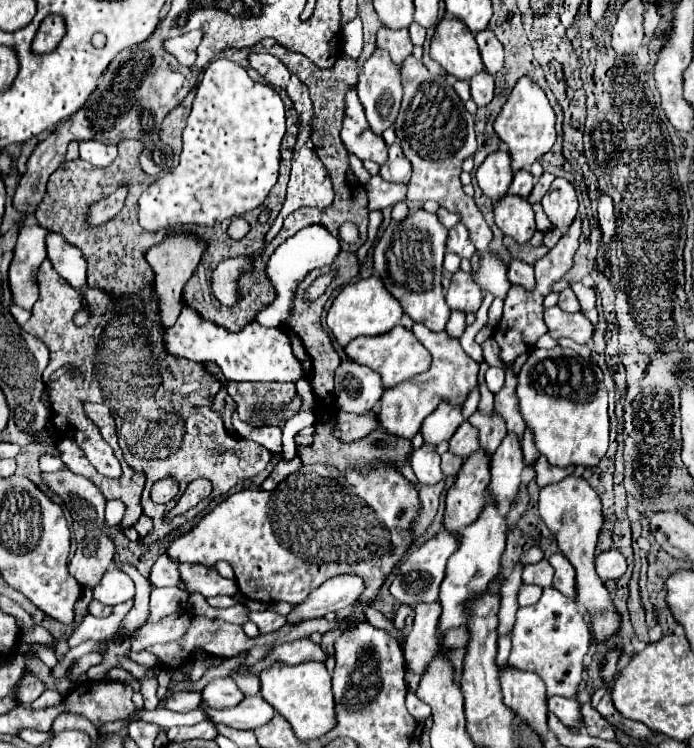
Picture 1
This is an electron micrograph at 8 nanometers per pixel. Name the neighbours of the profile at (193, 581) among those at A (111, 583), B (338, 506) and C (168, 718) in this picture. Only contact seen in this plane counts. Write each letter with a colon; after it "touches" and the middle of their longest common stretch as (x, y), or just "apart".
A: apart
B: touches (197, 563)
C: apart

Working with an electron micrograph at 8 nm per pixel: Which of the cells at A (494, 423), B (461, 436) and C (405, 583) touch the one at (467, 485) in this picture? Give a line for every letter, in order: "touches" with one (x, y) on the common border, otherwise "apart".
A: touches (484, 452)
B: touches (472, 454)
C: touches (450, 531)

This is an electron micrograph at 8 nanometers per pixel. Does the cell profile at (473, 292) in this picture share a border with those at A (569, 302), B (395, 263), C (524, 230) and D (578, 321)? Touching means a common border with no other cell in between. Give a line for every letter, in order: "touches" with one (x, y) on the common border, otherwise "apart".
A: apart
B: touches (446, 301)
C: apart
D: apart

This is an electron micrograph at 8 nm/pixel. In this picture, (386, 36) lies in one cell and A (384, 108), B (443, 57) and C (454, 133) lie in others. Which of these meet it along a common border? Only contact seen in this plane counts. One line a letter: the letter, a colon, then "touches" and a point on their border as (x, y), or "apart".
A: touches (389, 56)
B: apart
C: touches (404, 60)

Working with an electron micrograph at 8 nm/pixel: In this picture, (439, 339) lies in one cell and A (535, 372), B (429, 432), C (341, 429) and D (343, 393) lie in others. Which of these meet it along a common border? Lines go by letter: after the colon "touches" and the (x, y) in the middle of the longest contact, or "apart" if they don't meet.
A: apart
B: touches (436, 408)
C: touches (375, 418)
D: touches (379, 399)

